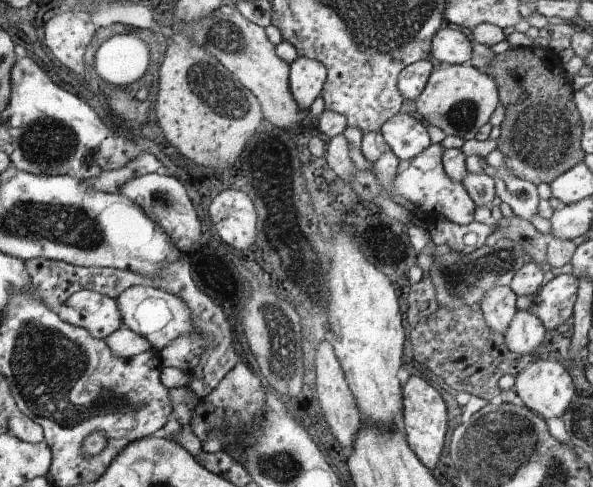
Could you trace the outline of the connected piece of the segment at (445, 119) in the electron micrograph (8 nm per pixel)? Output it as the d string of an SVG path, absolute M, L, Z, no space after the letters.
M470 63L445 65L431 73L424 91L416 99L418 113L447 136L457 136L465 141L474 139L498 107L499 88L494 81Z

